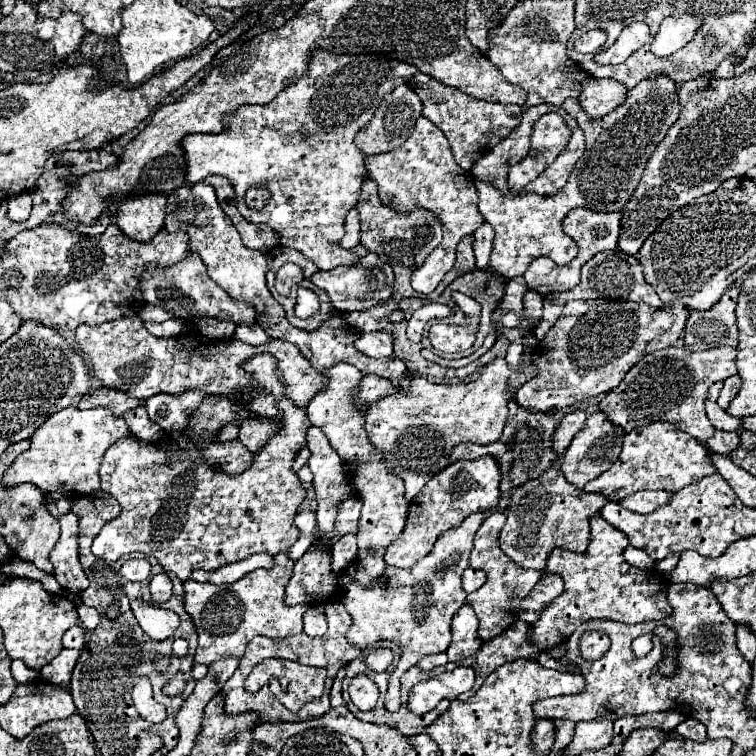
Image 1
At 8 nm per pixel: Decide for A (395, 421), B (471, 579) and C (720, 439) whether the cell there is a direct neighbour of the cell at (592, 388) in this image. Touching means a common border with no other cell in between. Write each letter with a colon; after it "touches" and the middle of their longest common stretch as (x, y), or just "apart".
A: touches (533, 376)
B: apart
C: apart

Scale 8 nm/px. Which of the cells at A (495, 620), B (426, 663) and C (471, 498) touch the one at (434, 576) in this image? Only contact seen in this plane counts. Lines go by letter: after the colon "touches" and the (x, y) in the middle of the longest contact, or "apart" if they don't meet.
A: touches (474, 538)
B: touches (429, 654)
C: touches (437, 540)

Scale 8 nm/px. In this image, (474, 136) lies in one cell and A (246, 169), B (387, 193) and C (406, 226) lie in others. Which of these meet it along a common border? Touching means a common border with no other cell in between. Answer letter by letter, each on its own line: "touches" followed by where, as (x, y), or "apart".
A: touches (411, 76)
B: touches (447, 141)
C: apart

